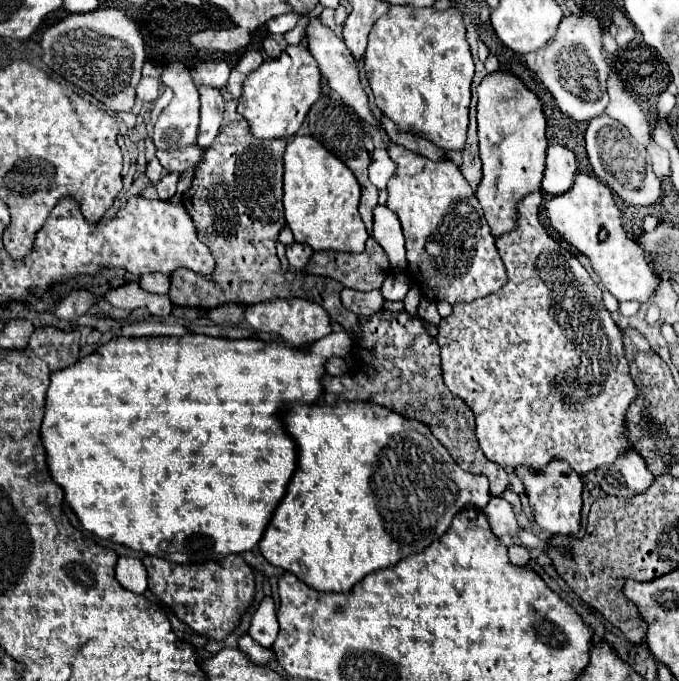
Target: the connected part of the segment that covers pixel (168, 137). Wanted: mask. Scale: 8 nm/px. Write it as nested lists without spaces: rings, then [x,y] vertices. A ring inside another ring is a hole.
[[[171,63],[163,69],[163,85],[169,85],[173,89],[171,103],[159,113],[159,119],[155,123],[153,131],[153,143],[157,149],[177,149],[197,143],[197,129],[199,129],[199,91],[191,81],[189,69],[183,63]]]

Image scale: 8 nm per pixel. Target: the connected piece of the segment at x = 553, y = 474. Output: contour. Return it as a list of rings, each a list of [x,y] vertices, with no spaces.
[[[551,461],[543,473],[531,473],[525,467],[517,469],[519,477],[525,483],[527,497],[533,503],[533,515],[537,525],[549,535],[577,535],[581,529],[581,507],[583,507],[583,481],[575,471],[563,461]]]

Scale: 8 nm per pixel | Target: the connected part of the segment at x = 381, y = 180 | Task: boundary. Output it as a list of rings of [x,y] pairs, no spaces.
[[[375,149],[373,157],[371,157],[371,165],[369,165],[369,181],[377,189],[385,189],[387,181],[393,177],[395,169],[397,169],[397,165],[389,157],[389,153],[385,149]]]

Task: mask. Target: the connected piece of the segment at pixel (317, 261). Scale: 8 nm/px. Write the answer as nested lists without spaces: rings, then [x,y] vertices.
[[[369,237],[362,253],[335,253],[335,251],[321,253],[321,255],[313,253],[307,263],[307,273],[331,277],[339,281],[341,285],[357,289],[357,291],[373,291],[373,289],[381,289],[385,275],[390,274],[390,263],[380,245]]]

